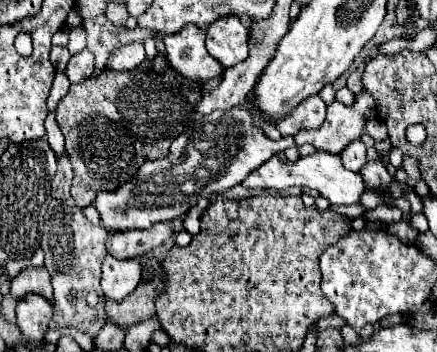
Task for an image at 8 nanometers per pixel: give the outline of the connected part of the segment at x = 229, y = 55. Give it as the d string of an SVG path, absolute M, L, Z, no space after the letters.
M222 16L206 28L206 50L226 68L248 58L246 26L238 16Z

